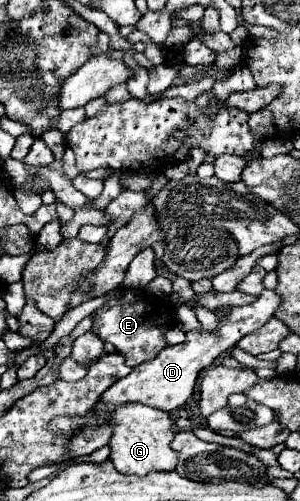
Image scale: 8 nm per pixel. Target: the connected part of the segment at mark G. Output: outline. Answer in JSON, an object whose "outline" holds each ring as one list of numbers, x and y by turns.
{"outline":[[139,403,121,405,113,413,113,437,109,441,109,449,111,449,109,459,113,461,119,473,129,473,139,477,149,475,153,471,173,471,177,465,177,451,169,447,173,435,175,433,171,429,169,413]]}

